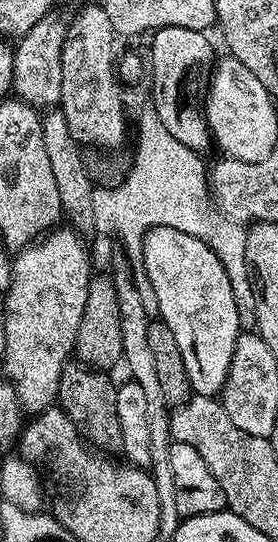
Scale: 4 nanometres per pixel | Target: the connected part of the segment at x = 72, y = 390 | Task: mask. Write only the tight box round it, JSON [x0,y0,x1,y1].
[58,362,124,454]

